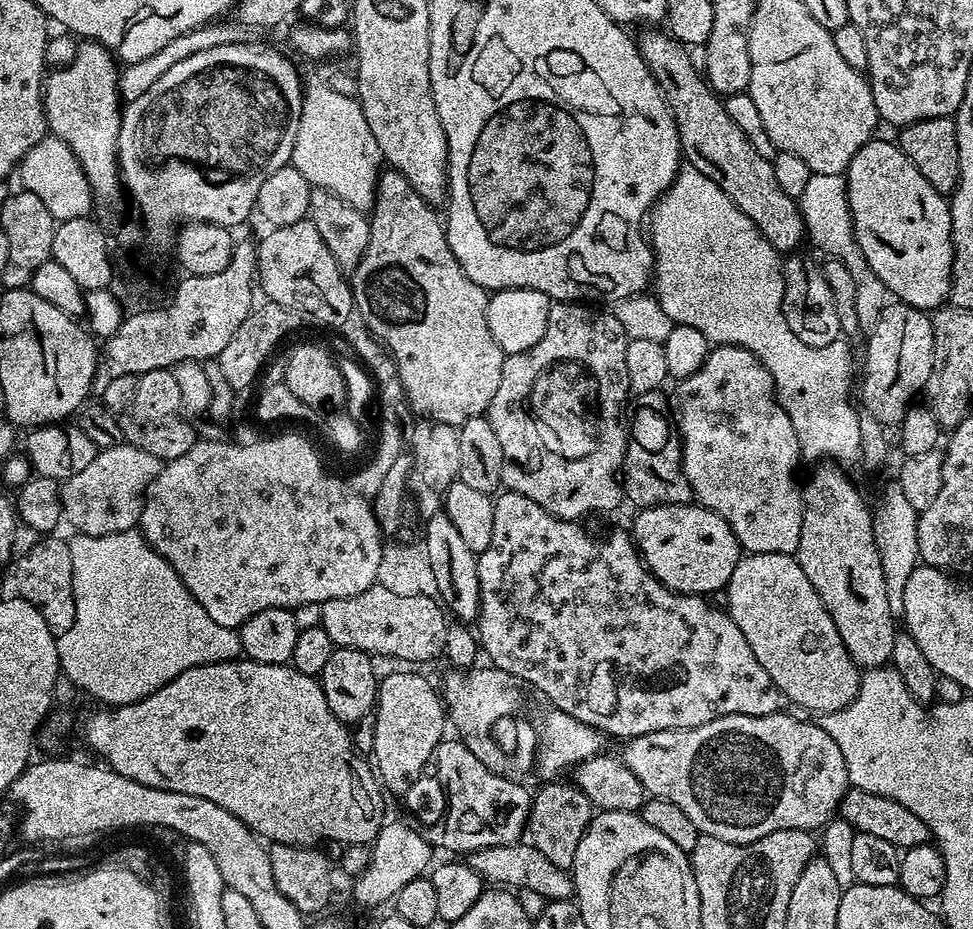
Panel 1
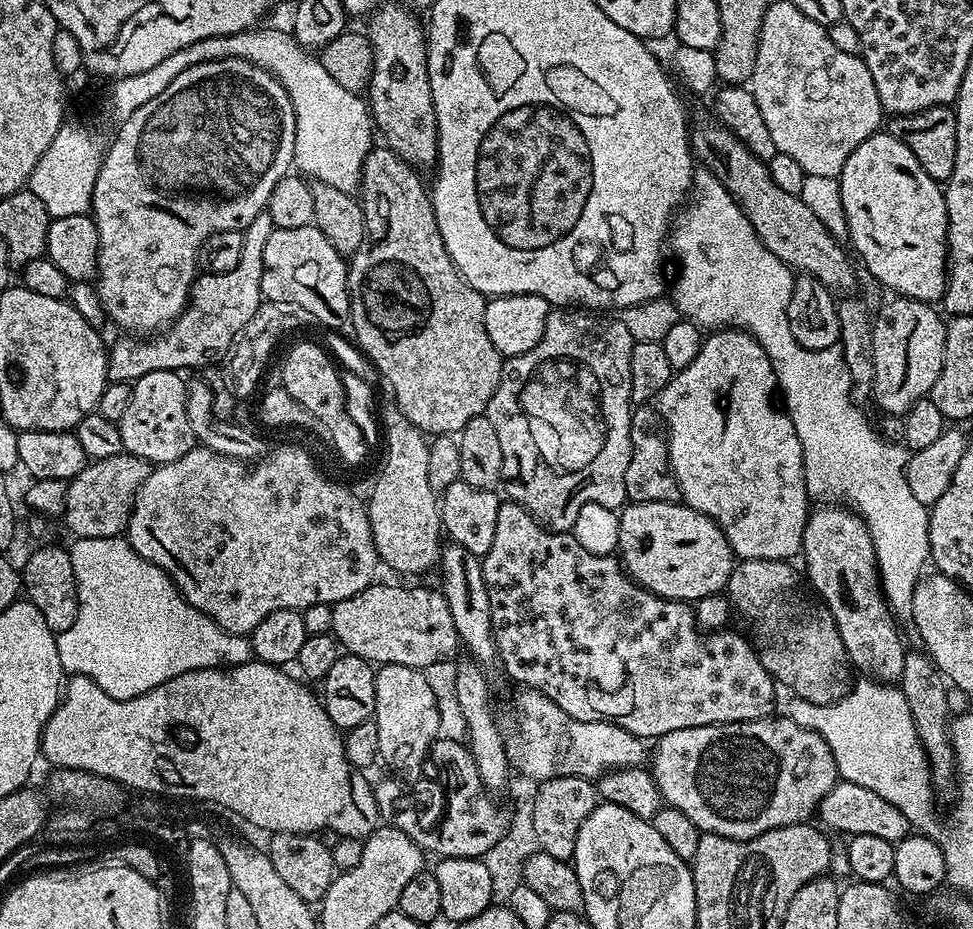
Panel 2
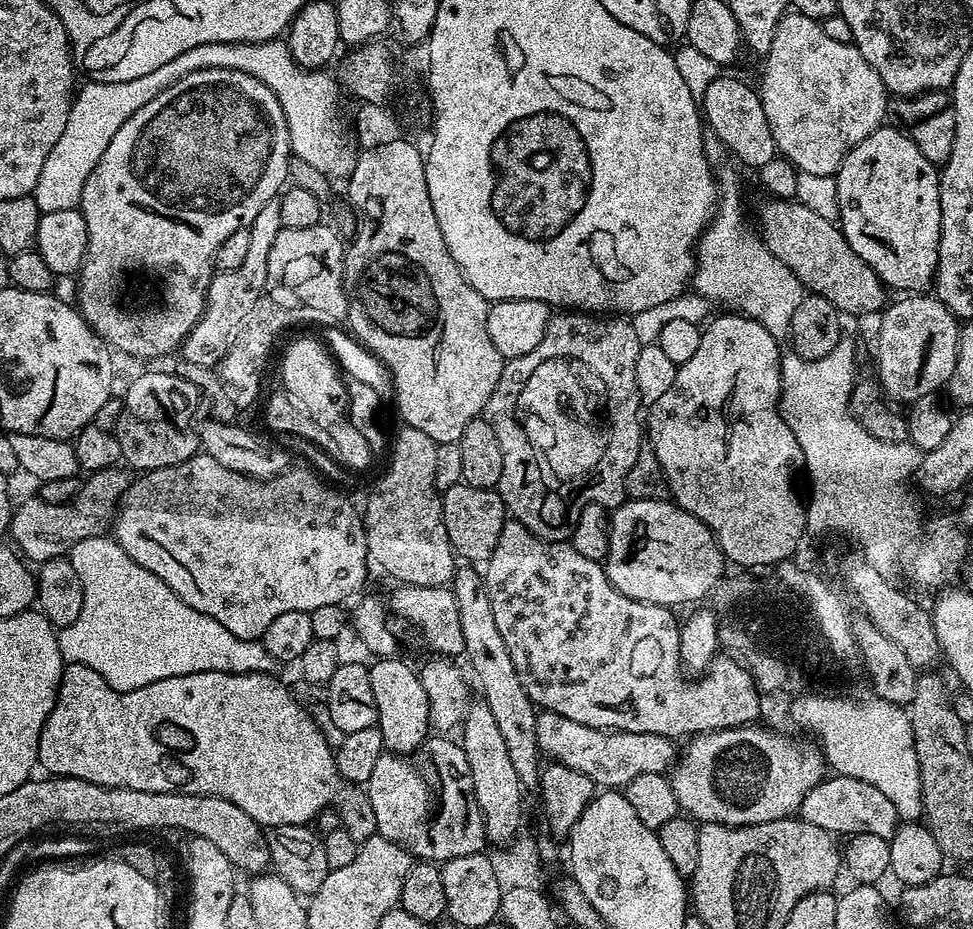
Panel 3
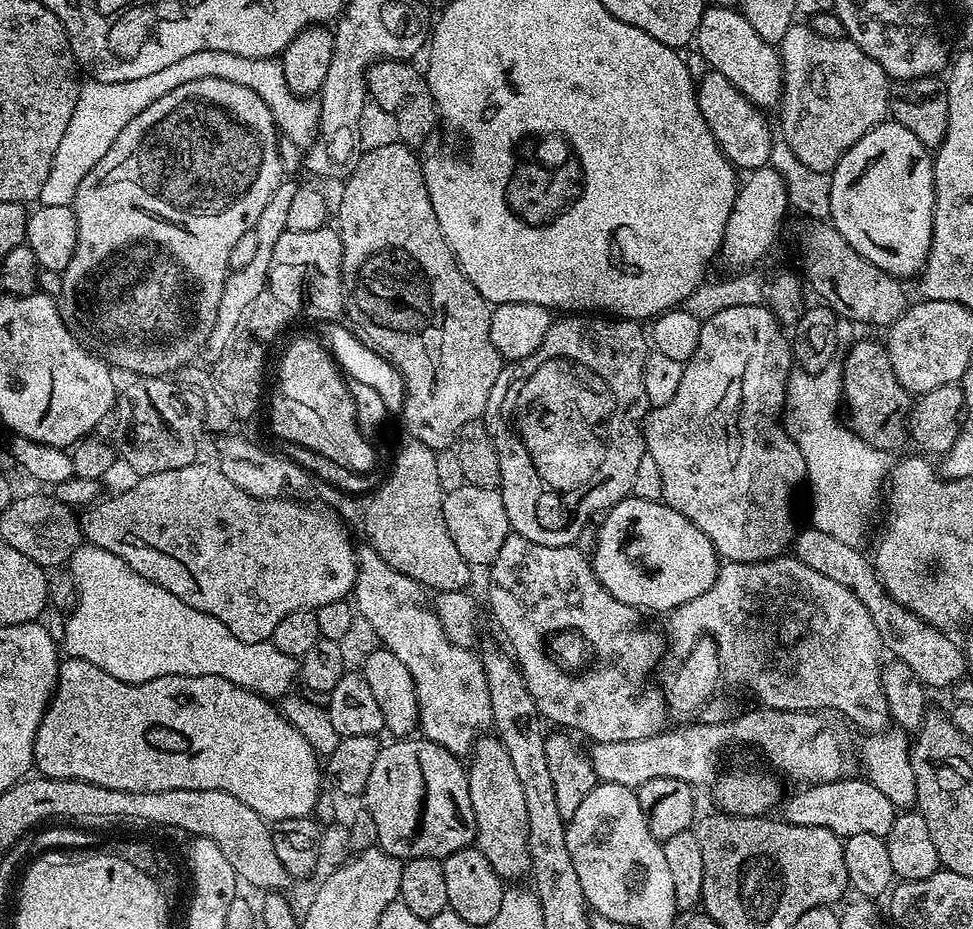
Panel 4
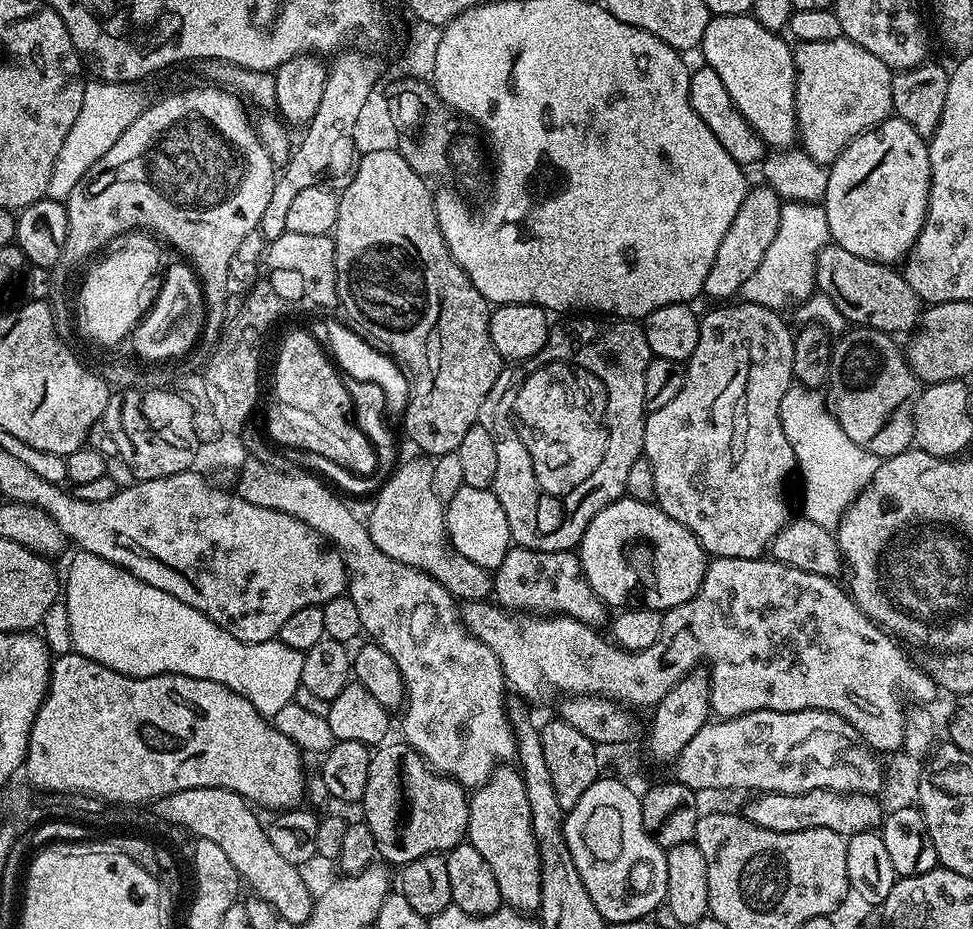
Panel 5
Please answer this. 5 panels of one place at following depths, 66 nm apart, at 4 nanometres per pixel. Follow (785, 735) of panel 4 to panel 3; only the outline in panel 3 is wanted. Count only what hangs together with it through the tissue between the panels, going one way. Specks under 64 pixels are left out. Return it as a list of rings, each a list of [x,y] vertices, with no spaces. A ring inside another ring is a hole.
[[[541,711],[536,718],[538,746],[545,757],[551,758],[562,766],[570,766],[570,770],[578,770],[594,781],[597,789],[620,790],[625,784],[634,782],[638,774],[667,773],[678,759],[678,748],[666,736],[658,734],[642,734],[641,732],[617,732],[606,728],[582,726],[582,722],[574,722],[570,718],[562,718],[557,712]]]

